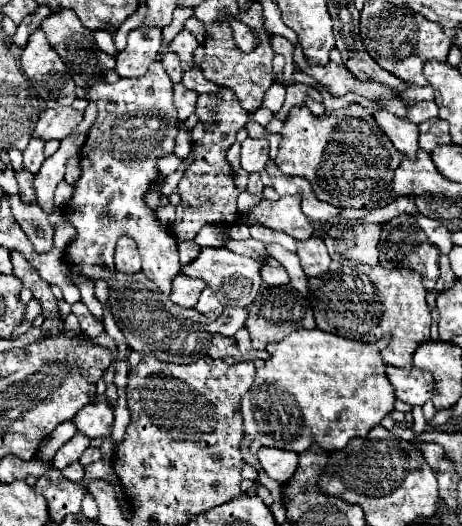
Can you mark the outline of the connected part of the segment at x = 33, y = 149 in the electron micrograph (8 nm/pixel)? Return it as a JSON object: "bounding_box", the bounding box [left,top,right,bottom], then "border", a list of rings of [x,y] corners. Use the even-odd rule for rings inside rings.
{"bounding_box":[24,138,44,174],"border":[[[32,138],[32,140],[30,140],[30,146],[28,146],[26,152],[24,152],[24,168],[30,170],[32,174],[36,174],[36,172],[40,170],[42,162],[44,162],[42,148],[44,148],[44,142]]]}

